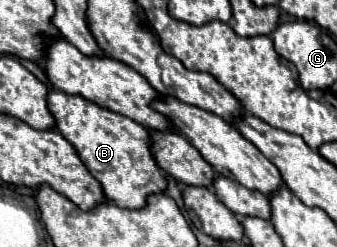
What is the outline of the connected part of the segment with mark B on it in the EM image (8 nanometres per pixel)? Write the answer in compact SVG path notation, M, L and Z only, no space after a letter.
M61 90L49 92L47 108L55 118L55 128L67 142L73 144L91 176L101 184L107 200L119 208L143 208L149 194L165 190L165 174L155 164L151 154L151 138L147 128L123 114L97 106L83 96L65 94Z

